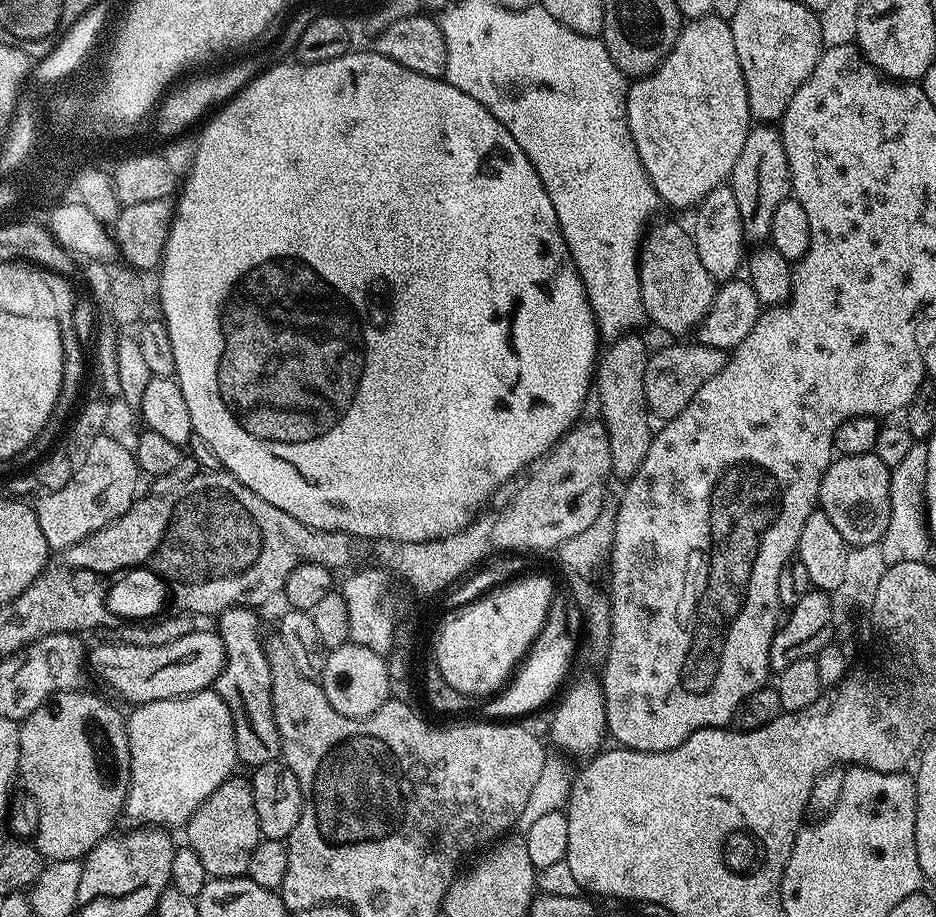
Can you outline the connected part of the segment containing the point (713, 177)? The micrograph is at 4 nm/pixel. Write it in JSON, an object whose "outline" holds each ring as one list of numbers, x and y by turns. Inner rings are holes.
{"outline":[[709,14,701,20,688,20,681,27,680,36,676,39,676,44,670,50,670,54,660,63,660,67,655,68,648,76,641,76,633,79,628,85,628,125,634,138,634,144,638,150,638,156,650,182,654,186,656,193,660,195,661,201,672,208,695,209,710,190,721,187,731,177,734,170,734,162,738,162,738,154,742,154,742,146,746,146,748,130,753,123,752,111,748,105,748,91,746,82,742,74,742,66,738,62,738,50,734,50,734,34,732,25,725,17]]}

